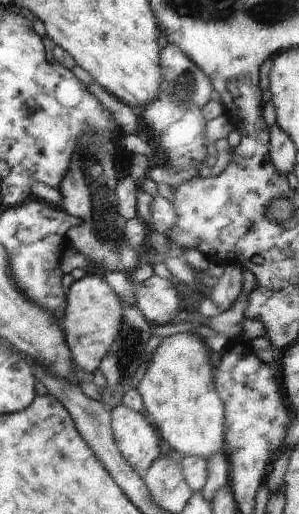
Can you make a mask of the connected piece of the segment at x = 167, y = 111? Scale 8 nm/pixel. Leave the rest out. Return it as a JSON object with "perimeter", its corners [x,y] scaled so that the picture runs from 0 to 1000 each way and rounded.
{"perimeter":[[[562,84],[535,101],[542,156],[528,191],[465,216],[522,259],[535,284],[562,300],[559,325],[585,335],[656,327],[669,331],[699,305],[689,286],[689,230],[679,210],[706,196],[712,167],[692,144],[669,136],[589,86]]]}

